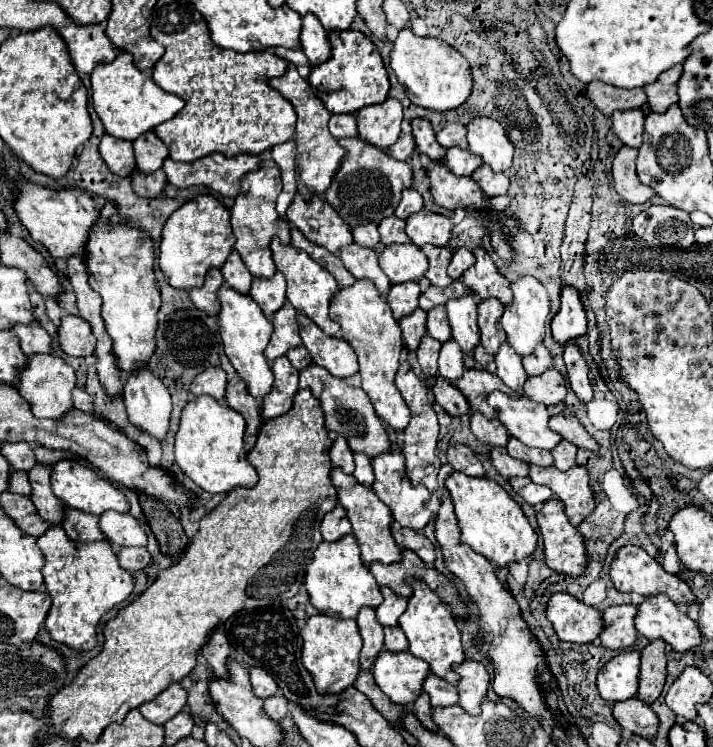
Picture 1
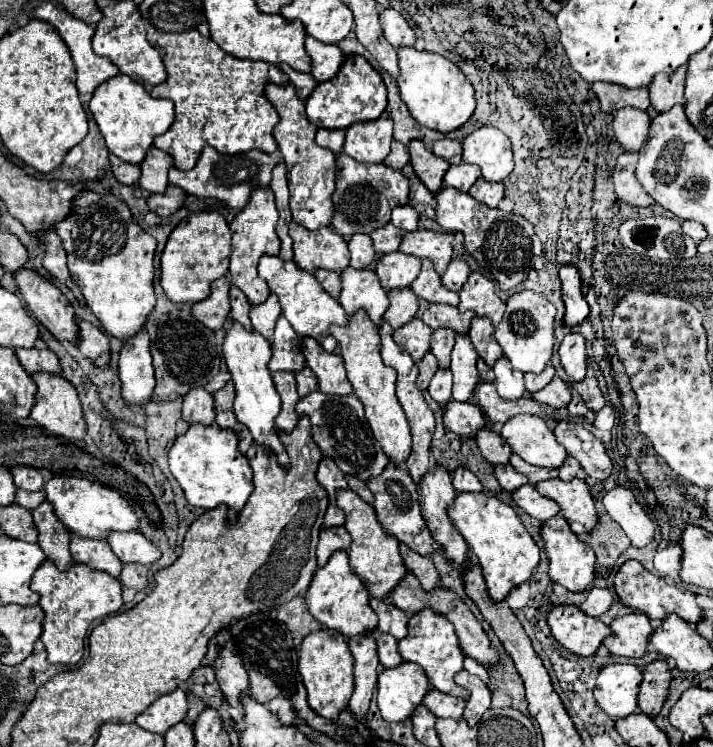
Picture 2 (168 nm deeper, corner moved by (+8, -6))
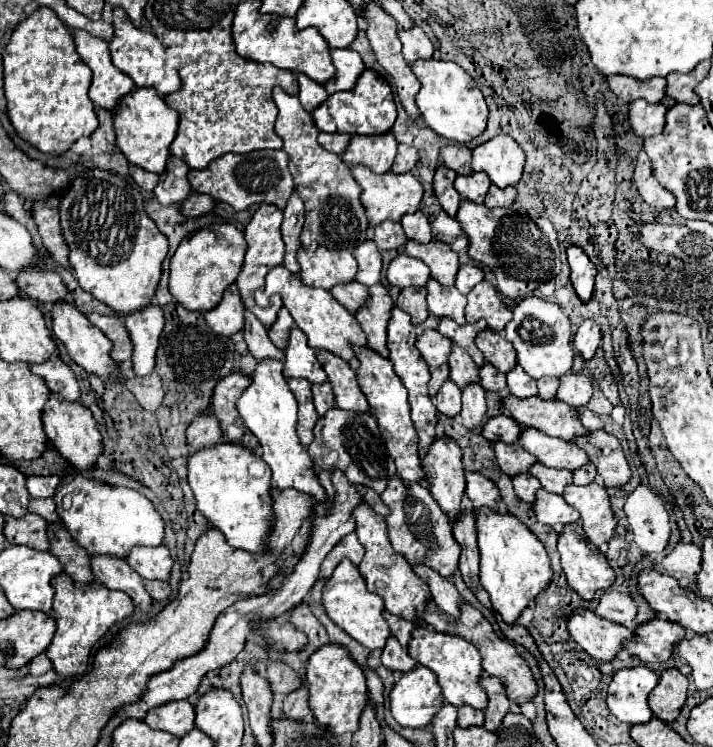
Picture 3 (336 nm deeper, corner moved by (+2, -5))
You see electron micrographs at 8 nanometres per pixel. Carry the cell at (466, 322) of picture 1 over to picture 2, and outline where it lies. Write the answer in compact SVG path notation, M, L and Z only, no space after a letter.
M458 335L456 347L452 351L452 365L450 365L450 371L454 373L454 387L452 387L454 401L466 403L472 399L474 387L480 383L476 361L478 361L478 355L470 339L466 335Z

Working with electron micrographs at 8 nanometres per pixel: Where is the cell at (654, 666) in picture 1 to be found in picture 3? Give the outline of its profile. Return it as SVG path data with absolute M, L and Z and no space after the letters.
M668 668L660 674L658 686L650 692L650 710L664 722L676 720L680 708L686 702L688 678L678 668Z

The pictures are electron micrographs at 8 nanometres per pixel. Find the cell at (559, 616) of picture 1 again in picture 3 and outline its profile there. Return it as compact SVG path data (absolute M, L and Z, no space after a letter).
M576 608L568 616L568 632L592 658L604 662L612 660L622 650L622 642L632 636L626 626L604 620L586 608Z

